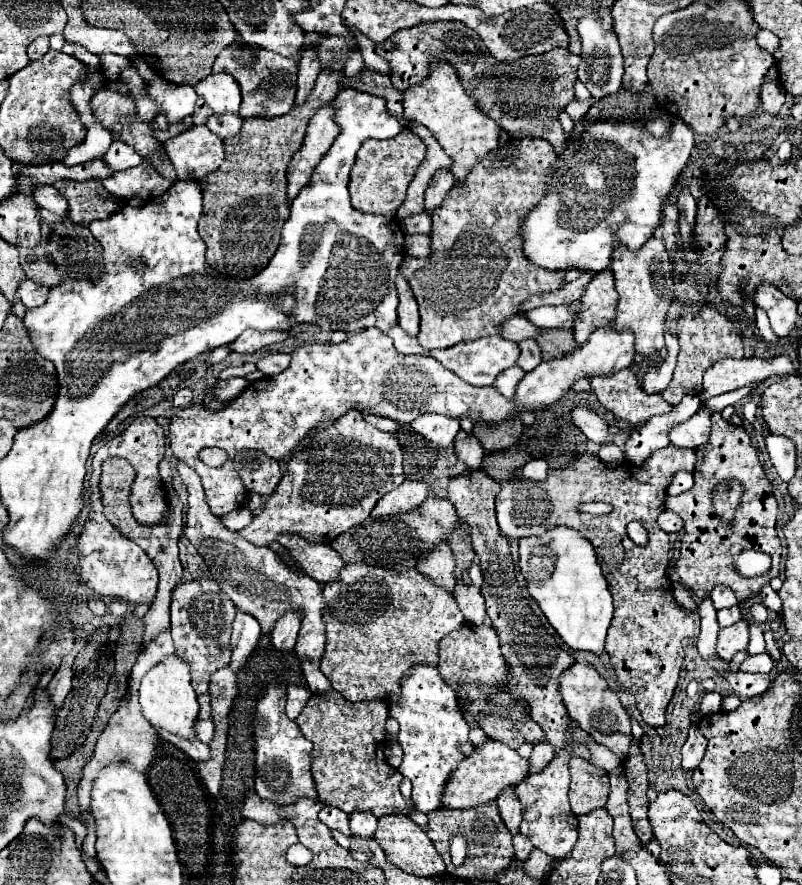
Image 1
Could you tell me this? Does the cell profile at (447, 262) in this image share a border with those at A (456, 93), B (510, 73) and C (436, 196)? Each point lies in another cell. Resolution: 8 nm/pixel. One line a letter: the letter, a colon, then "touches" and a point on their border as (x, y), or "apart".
A: touches (482, 159)
B: touches (530, 135)
C: touches (444, 198)

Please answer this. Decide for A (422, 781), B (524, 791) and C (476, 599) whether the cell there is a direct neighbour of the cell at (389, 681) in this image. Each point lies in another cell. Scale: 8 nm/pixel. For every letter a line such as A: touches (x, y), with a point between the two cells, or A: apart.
A: touches (407, 672)
B: apart
C: touches (458, 606)

